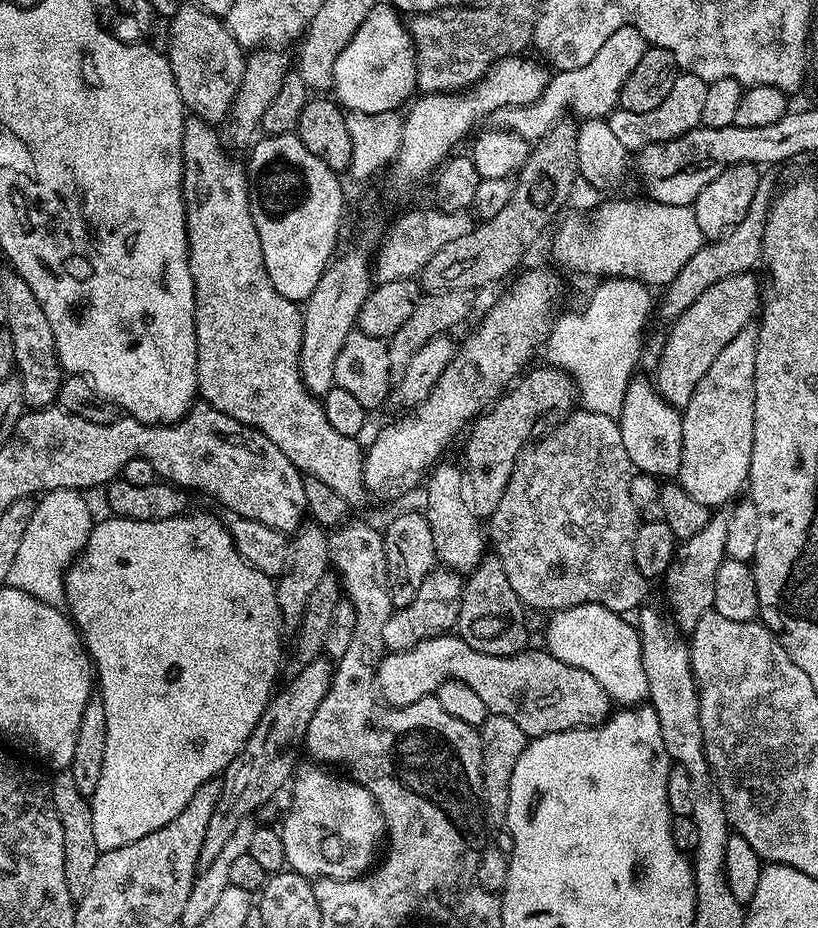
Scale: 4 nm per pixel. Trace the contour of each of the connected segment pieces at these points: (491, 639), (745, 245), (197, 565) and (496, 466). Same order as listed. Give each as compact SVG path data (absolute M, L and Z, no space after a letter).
M485 558L464 580L456 628L460 637L482 654L513 656L529 647L523 611L518 594L514 594L514 586L510 586L510 578L506 578L506 570L502 570L502 562Z
M768 178L758 182L758 190L754 190L754 202L750 202L750 210L729 230L727 236L709 239L703 243L701 249L683 266L676 277L663 291L664 301L659 301L658 312L669 318L680 316L694 301L714 282L722 282L722 278L730 278L739 272L752 272L761 263L764 255L764 231L768 221L768 212L772 208L774 187Z
M192 510L183 516L150 522L107 519L101 524L100 521L93 523L86 546L64 575L66 612L88 650L94 680L98 685L98 699L102 706L106 706L106 758L102 762L102 778L98 781L98 790L94 790L90 798L94 842L98 842L101 852L130 846L130 842L138 842L138 838L146 838L146 834L154 834L154 830L178 818L178 814L186 810L190 798L194 798L194 790L198 790L202 782L217 779L228 767L228 763L242 751L277 687L276 675L280 672L280 628L282 629L273 577L262 574L250 566L250 562L246 562L246 558L236 549L229 525L223 524L218 517L211 516L208 512Z
M533 367L525 371L504 395L487 411L477 416L467 429L468 441L464 444L462 464L466 469L466 484L470 489L472 509L481 518L491 518L494 510L498 510L498 502L502 502L504 487L510 482L510 474L514 474L516 461L529 441L557 428L568 417L568 413L573 411L572 377L560 368L543 367L536 369Z

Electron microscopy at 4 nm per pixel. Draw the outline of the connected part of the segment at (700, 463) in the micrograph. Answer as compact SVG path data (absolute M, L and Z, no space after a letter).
M745 326L743 330L714 358L710 370L690 396L690 402L682 410L682 466L678 482L690 498L702 502L710 510L719 509L727 500L735 501L748 482L750 454L754 446L754 354L756 353L756 328Z

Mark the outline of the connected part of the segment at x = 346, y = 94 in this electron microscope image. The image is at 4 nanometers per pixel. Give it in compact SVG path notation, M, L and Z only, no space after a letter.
M377 2L370 14L366 14L366 22L358 26L354 38L350 38L342 54L338 54L338 62L334 62L332 88L340 107L349 113L395 112L403 100L413 99L417 91L416 48L407 23L400 19L401 13L391 3Z

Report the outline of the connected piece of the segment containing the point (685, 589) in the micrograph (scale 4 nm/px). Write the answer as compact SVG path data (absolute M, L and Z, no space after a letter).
M716 510L708 517L708 522L694 538L679 541L668 571L662 577L664 596L668 599L667 611L670 620L681 633L691 634L698 626L702 614L712 608L714 602L714 578L718 578L718 566L726 559L726 534L730 530L729 513Z

